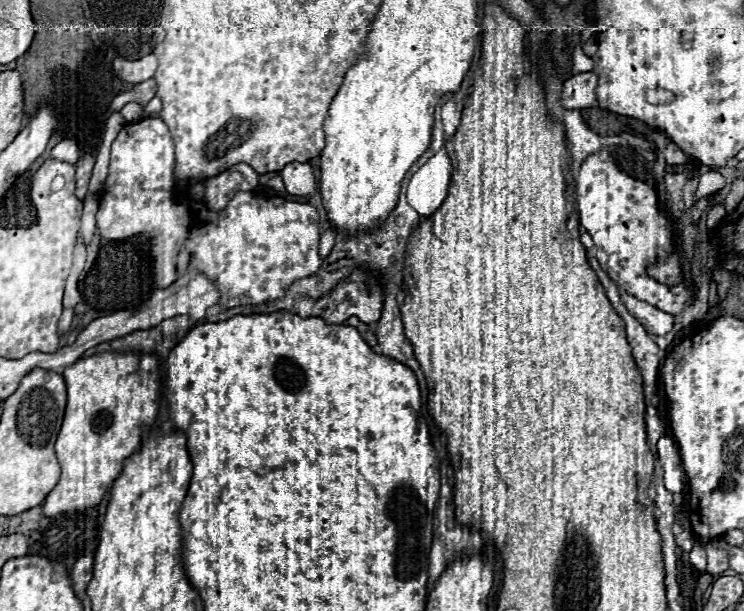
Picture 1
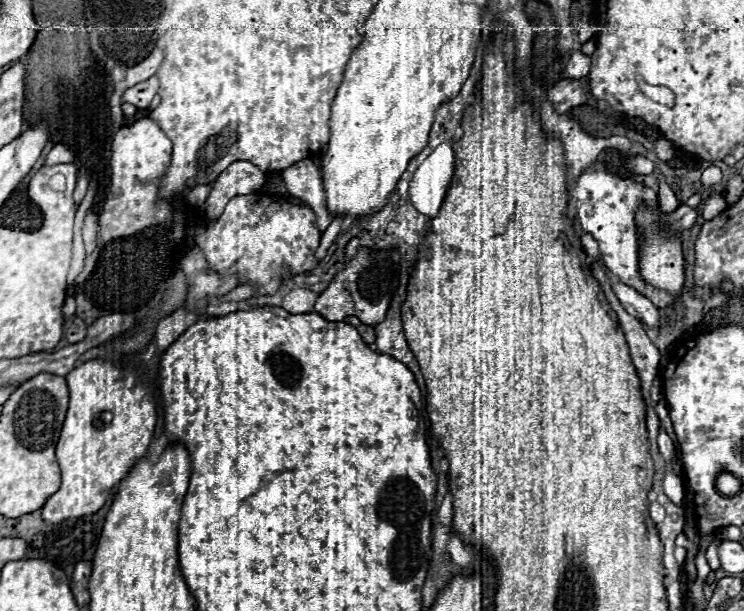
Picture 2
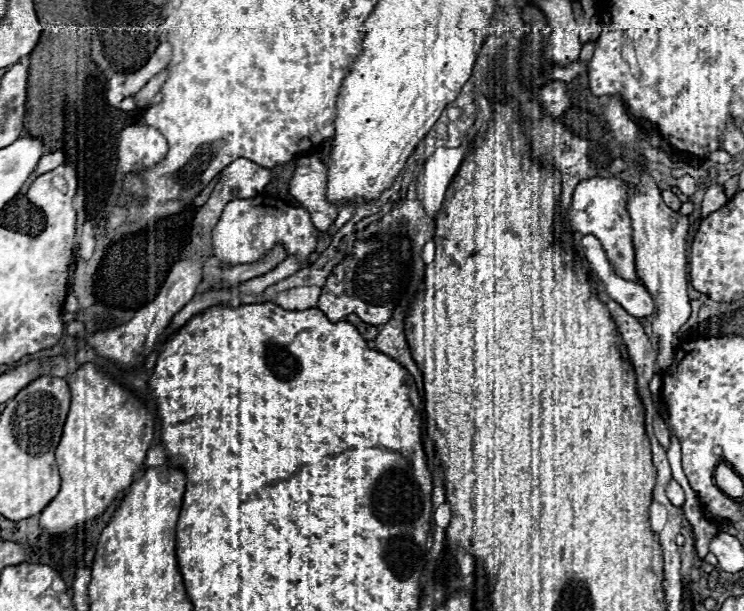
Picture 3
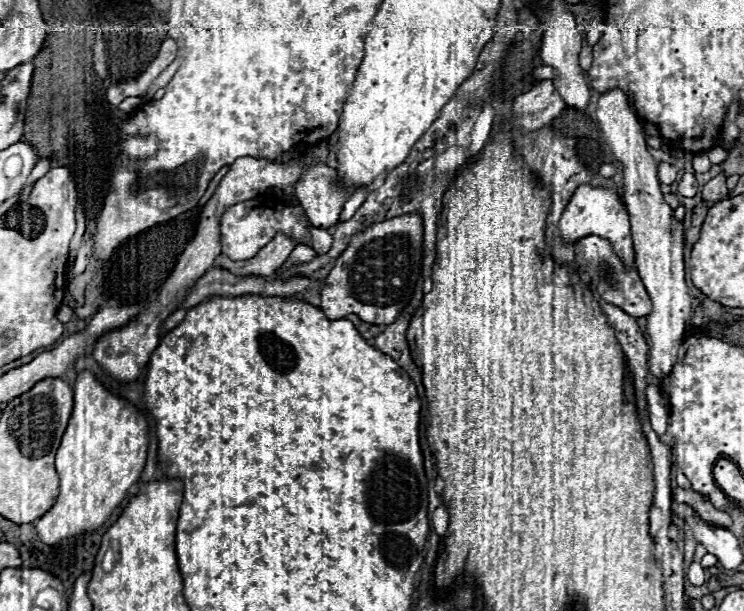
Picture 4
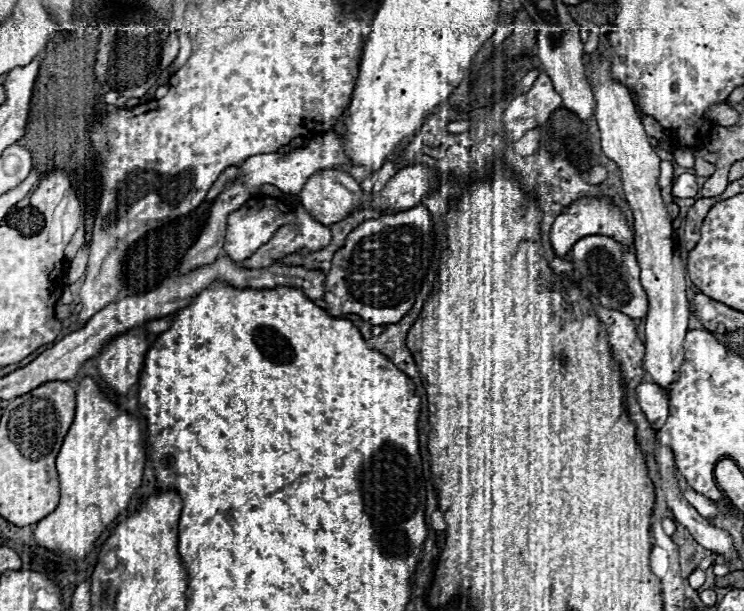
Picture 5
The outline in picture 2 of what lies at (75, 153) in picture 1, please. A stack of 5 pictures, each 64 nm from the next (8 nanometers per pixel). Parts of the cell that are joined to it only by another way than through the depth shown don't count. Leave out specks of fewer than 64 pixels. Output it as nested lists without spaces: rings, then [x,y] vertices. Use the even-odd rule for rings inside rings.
[[[56,144],[50,154],[44,160],[44,166],[54,166],[54,164],[68,164],[74,162],[74,152],[68,148],[68,144]]]

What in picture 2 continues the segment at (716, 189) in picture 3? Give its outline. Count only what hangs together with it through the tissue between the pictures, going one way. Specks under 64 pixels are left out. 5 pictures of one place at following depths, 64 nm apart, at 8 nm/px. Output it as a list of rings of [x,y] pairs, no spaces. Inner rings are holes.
[[[708,196],[706,202],[704,202],[704,208],[702,208],[702,218],[708,222],[708,220],[714,220],[716,216],[720,216],[720,212],[724,212],[726,208],[726,200],[722,196]]]

